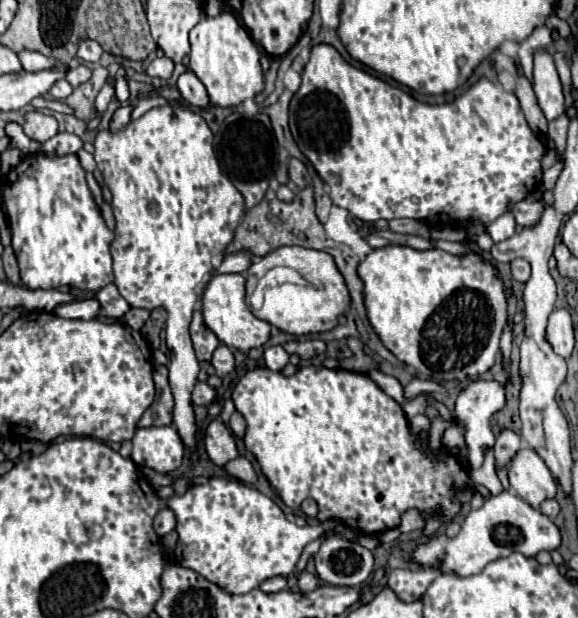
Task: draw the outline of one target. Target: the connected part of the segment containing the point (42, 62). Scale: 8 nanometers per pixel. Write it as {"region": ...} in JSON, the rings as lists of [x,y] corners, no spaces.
{"region":[[[21,51],[21,53],[19,53],[19,61],[21,61],[23,69],[29,71],[29,73],[53,69],[53,63],[51,63],[45,55],[41,55],[41,53],[37,53],[37,51]]]}

